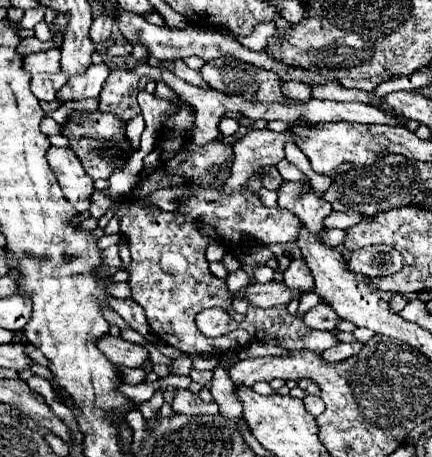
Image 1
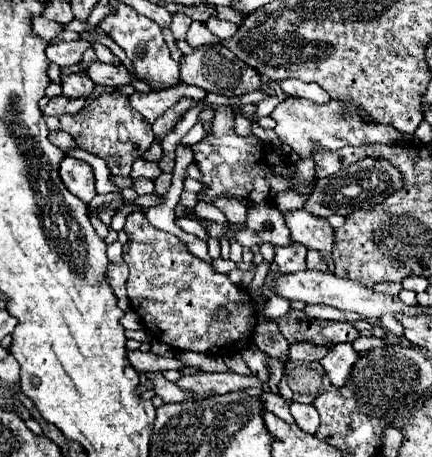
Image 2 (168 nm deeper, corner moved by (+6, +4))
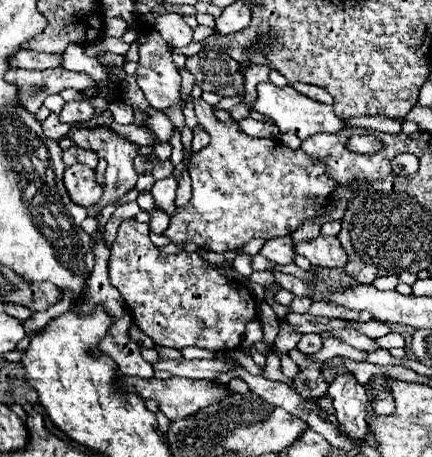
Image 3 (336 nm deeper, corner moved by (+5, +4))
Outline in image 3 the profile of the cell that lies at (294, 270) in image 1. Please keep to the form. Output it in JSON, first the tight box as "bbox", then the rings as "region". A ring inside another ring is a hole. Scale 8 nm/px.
{"bbox":[261,236,295,266],"region":[[[283,236],[283,238],[273,238],[273,240],[267,240],[265,246],[261,248],[261,254],[265,258],[269,258],[271,262],[279,264],[279,266],[285,266],[285,264],[293,264],[295,260],[295,246],[291,242],[291,236]]]}

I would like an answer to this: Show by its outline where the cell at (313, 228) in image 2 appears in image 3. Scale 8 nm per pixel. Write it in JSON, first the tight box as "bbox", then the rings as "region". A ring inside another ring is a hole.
{"bbox":[295,236,347,268],"region":[[[317,236],[311,242],[295,244],[297,254],[305,256],[313,266],[327,266],[327,268],[341,268],[347,262],[347,254],[341,248],[337,236]]]}

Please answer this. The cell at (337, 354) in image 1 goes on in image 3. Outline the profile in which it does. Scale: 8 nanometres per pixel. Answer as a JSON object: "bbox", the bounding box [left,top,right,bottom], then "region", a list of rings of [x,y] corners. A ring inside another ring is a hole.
{"bbox":[327,374,367,438],"region":[[[341,374],[329,384],[327,394],[333,398],[341,432],[351,438],[363,438],[367,434],[367,388],[353,374]]]}

